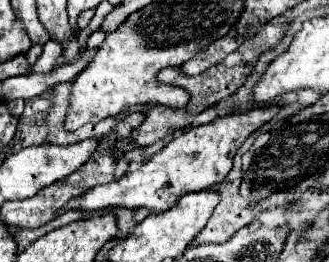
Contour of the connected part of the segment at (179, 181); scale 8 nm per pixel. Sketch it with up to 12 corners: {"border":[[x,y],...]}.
{"border":[[280,107],[216,117],[142,169],[90,189],[80,209],[166,211],[212,189]]}

